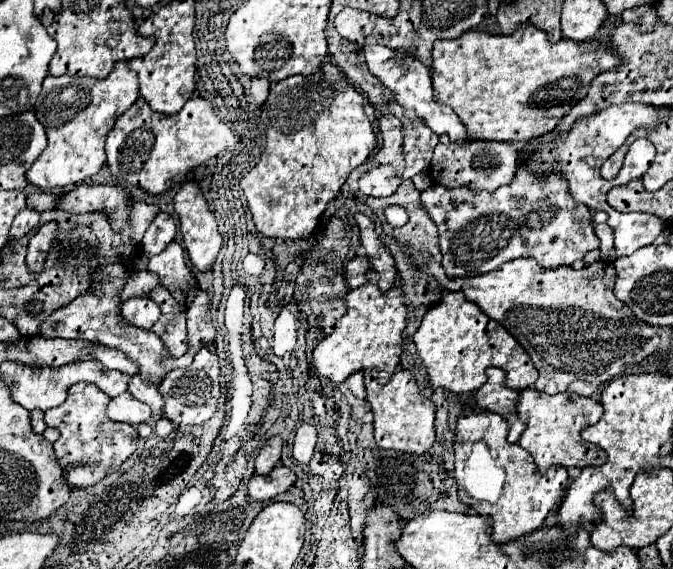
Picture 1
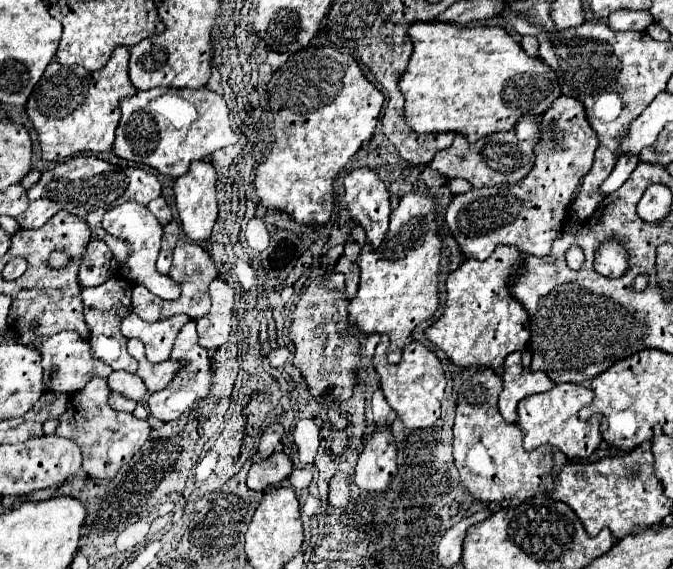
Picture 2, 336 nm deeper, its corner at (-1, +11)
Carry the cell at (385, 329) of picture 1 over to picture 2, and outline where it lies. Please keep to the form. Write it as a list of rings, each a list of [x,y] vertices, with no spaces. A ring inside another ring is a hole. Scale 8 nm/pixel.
[[[409,193],[399,199],[399,205],[391,213],[391,225],[379,249],[363,247],[359,255],[361,283],[355,299],[351,299],[347,311],[355,319],[357,329],[363,335],[387,335],[389,337],[389,361],[399,363],[401,351],[411,337],[411,331],[421,321],[429,319],[437,307],[437,271],[439,271],[441,239],[435,223],[435,201],[423,195]]]

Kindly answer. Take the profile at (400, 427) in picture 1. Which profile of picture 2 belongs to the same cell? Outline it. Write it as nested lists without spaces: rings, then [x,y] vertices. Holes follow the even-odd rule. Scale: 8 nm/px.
[[[385,337],[375,349],[375,371],[379,373],[379,385],[381,391],[385,393],[387,403],[393,407],[397,417],[409,427],[409,429],[425,429],[435,425],[441,413],[441,401],[443,401],[443,391],[445,391],[445,375],[441,361],[433,351],[429,351],[425,345],[411,341],[403,349],[403,359],[399,365],[389,365],[385,357]]]

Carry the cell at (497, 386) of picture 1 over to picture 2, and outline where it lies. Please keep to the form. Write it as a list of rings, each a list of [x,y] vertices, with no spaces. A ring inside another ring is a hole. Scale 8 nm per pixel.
[[[515,351],[505,359],[505,373],[503,373],[503,391],[499,395],[499,411],[507,423],[517,421],[517,403],[535,393],[549,391],[555,383],[539,371],[525,369],[521,365],[521,353]]]

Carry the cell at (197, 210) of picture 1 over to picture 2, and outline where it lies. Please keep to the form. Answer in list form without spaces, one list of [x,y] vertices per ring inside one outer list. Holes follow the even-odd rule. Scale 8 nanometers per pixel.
[[[193,161],[189,171],[179,177],[173,185],[173,191],[175,191],[175,203],[177,203],[177,211],[179,211],[179,219],[181,219],[181,225],[183,225],[183,231],[185,235],[191,239],[191,241],[205,241],[209,239],[211,235],[211,229],[213,229],[213,223],[217,219],[217,199],[215,199],[215,181],[217,181],[217,175],[215,175],[215,169],[211,163],[207,161]]]

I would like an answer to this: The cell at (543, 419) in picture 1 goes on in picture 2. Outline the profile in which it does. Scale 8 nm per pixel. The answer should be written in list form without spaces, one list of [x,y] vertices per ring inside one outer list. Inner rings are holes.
[[[559,383],[541,395],[525,397],[517,409],[519,415],[517,425],[523,431],[525,449],[533,451],[541,445],[553,445],[559,451],[563,451],[569,459],[573,457],[587,459],[599,447],[601,431],[599,431],[599,423],[583,423],[579,421],[577,413],[579,409],[589,405],[591,399],[593,399],[593,391],[577,383]]]

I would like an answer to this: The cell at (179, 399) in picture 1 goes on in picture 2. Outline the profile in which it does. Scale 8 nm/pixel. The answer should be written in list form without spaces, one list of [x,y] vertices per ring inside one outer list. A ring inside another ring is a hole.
[[[189,321],[177,335],[175,339],[175,345],[173,345],[173,351],[171,351],[171,359],[177,359],[177,361],[183,361],[183,365],[179,367],[179,371],[175,373],[175,377],[171,379],[171,383],[149,395],[147,399],[147,405],[149,405],[149,413],[155,417],[155,419],[161,419],[161,421],[173,421],[173,419],[179,419],[183,413],[189,413],[193,411],[199,401],[203,401],[209,393],[211,393],[211,387],[213,387],[213,367],[211,367],[211,359],[207,355],[207,349],[199,347],[197,345],[197,331],[195,331],[195,321]]]

